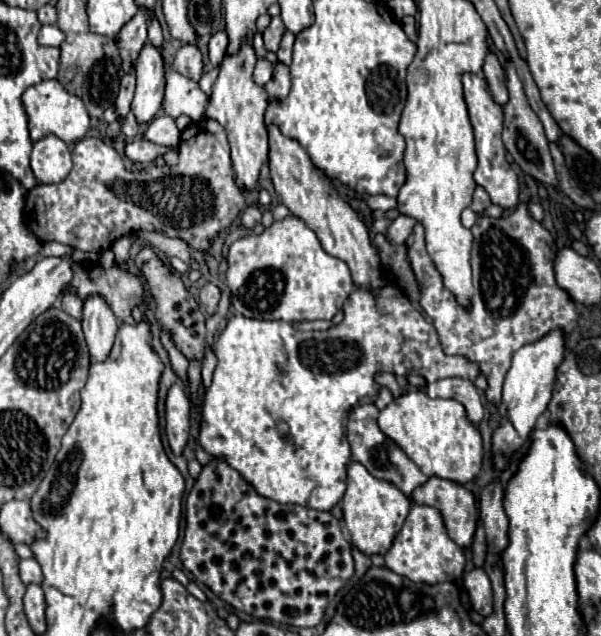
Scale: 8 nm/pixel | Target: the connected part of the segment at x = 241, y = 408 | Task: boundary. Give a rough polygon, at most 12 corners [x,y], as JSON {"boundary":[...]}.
{"boundary":[[396,281],[342,323],[230,317],[200,447],[330,511],[376,373],[480,375]]}

